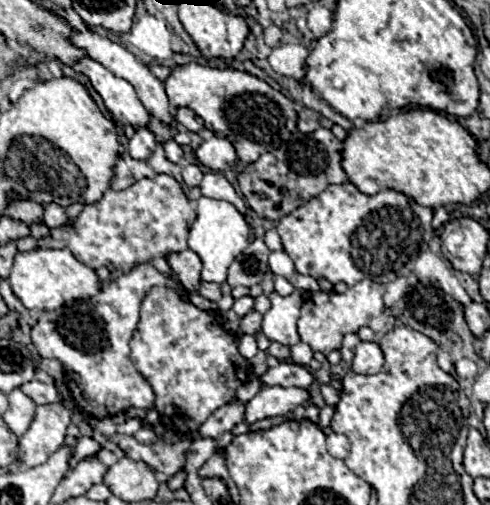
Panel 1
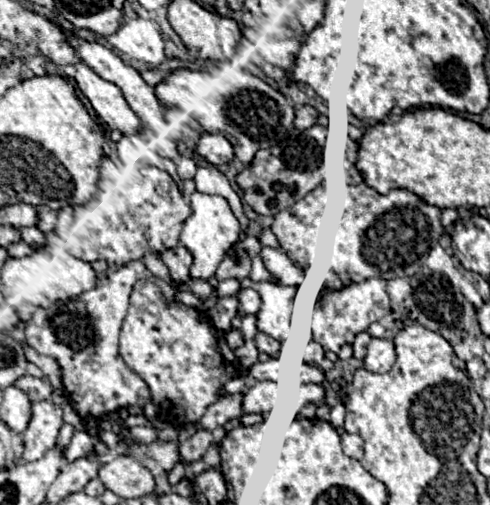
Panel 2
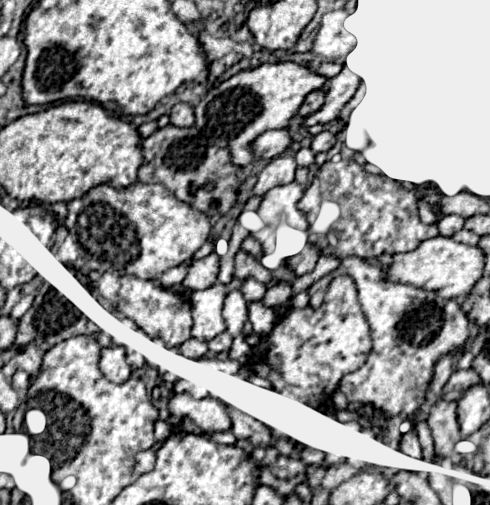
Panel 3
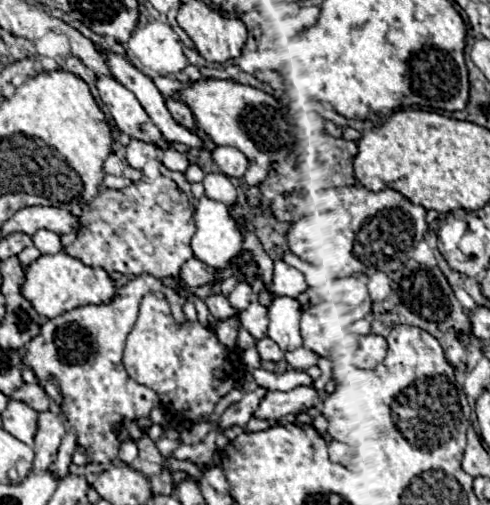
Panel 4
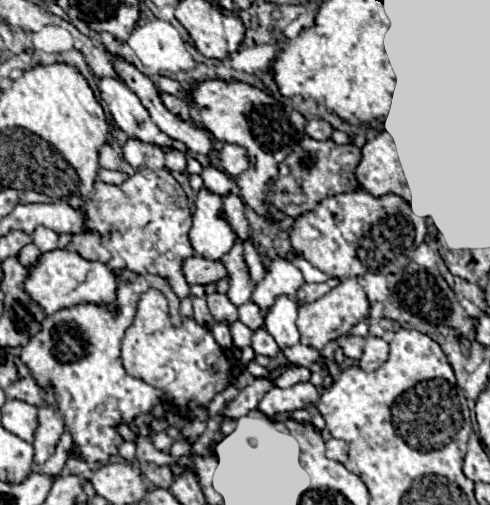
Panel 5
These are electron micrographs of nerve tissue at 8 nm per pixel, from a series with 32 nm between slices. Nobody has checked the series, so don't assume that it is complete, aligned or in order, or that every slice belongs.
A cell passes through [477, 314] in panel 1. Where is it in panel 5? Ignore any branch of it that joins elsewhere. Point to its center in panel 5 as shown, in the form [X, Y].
[489, 332]

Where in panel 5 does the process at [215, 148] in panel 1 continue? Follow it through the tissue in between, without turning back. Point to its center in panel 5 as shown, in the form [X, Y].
[233, 159]

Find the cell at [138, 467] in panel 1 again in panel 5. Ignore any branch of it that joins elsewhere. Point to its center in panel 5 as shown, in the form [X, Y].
[122, 484]

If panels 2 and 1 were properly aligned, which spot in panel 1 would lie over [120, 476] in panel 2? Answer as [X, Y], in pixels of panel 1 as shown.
[122, 480]

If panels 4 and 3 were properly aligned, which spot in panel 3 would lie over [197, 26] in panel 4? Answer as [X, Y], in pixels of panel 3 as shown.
[297, 15]

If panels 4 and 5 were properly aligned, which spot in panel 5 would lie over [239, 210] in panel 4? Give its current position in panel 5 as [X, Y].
[238, 206]

